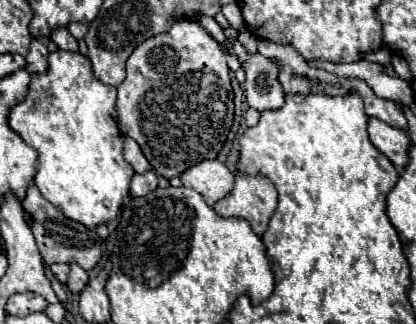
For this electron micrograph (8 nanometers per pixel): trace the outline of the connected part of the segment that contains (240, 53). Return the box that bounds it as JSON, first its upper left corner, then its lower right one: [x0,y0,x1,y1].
[231,41,285,111]

